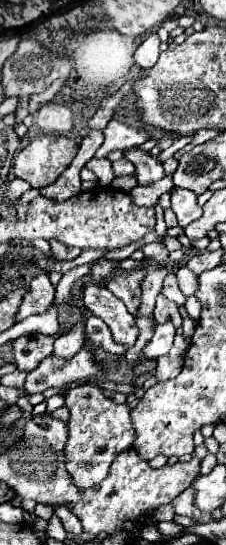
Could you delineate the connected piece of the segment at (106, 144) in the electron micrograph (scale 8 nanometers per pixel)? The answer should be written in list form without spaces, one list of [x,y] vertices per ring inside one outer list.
[[[112,119],[103,131],[104,142],[100,145],[100,149],[96,151],[96,157],[102,159],[106,157],[110,151],[114,149],[126,149],[126,147],[138,147],[144,141],[150,139],[150,135],[144,129],[126,125],[122,121]]]

